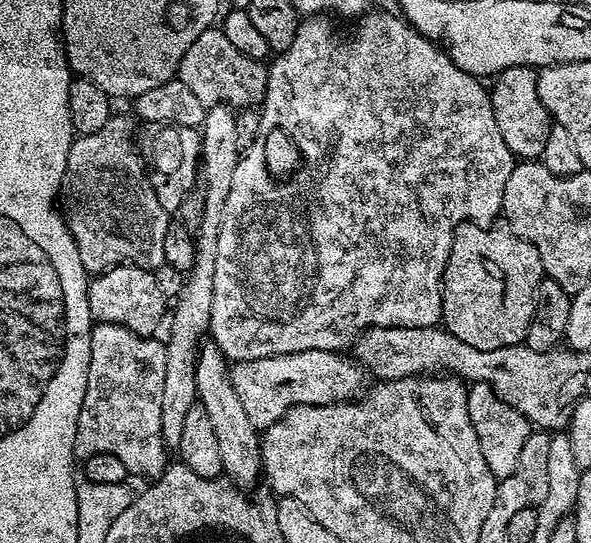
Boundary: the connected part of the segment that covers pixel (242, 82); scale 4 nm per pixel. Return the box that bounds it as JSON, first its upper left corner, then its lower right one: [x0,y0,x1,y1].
[178,27,268,110]

